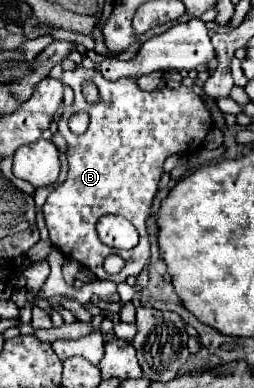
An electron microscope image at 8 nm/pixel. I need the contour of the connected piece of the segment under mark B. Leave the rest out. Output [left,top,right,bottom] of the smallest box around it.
[44,64,212,282]

